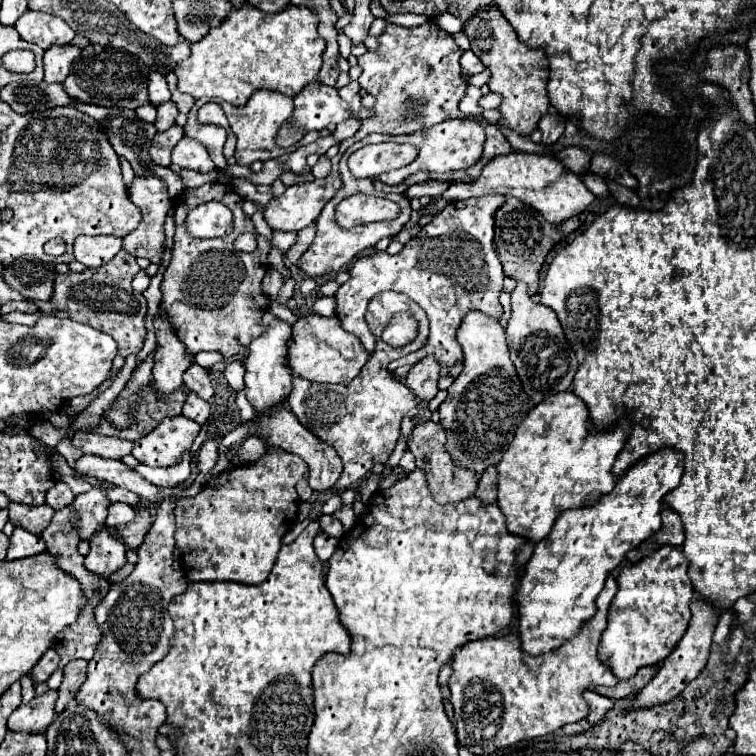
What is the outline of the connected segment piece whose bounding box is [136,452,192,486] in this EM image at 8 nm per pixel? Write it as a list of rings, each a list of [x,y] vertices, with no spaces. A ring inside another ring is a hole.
[[[186,452],[182,462],[178,466],[170,466],[170,468],[152,468],[152,466],[138,464],[136,472],[142,478],[146,478],[148,482],[152,482],[154,486],[182,486],[190,478],[190,472],[192,472],[190,456]]]

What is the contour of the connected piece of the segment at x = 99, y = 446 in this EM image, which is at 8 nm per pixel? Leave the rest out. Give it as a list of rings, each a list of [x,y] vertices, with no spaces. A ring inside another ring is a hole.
[[[80,432],[72,440],[74,446],[78,446],[84,454],[98,454],[102,458],[122,458],[132,452],[134,442],[122,440],[122,438],[110,438],[90,432]]]

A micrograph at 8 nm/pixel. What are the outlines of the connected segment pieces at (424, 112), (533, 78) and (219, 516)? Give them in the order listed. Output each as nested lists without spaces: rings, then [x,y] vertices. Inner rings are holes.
[[[434,20],[412,28],[388,24],[378,36],[378,48],[358,58],[358,64],[362,68],[358,82],[368,94],[376,96],[376,114],[364,120],[356,136],[344,140],[340,144],[340,150],[346,150],[372,132],[410,134],[448,118],[462,118],[458,104],[466,96],[468,82],[462,78],[460,56],[462,48],[448,32],[438,28]]]
[[[496,6],[476,14],[470,24],[466,26],[466,36],[470,38],[472,52],[486,64],[492,72],[488,82],[490,92],[502,96],[498,106],[500,120],[498,124],[514,130],[520,136],[530,136],[536,130],[538,120],[550,110],[550,100],[546,92],[548,84],[548,58],[544,50],[532,50],[518,40],[514,28],[506,22],[506,18],[498,12]]]
[[[274,450],[266,456],[262,456],[258,462],[252,462],[252,464],[244,464],[244,466],[234,466],[230,468],[228,472],[212,478],[212,484],[208,484],[198,496],[194,498],[180,498],[176,502],[176,508],[174,508],[174,514],[176,514],[176,546],[178,550],[182,552],[182,564],[184,564],[184,574],[190,582],[198,582],[198,580],[234,580],[234,582],[240,582],[240,584],[250,584],[250,586],[256,586],[256,584],[262,584],[274,562],[276,562],[276,556],[278,556],[278,550],[282,546],[282,536],[296,524],[296,514],[298,514],[298,494],[296,494],[296,482],[302,480],[302,478],[308,478],[308,466],[302,462],[302,458],[298,456],[292,456],[288,452],[282,452],[282,450]]]

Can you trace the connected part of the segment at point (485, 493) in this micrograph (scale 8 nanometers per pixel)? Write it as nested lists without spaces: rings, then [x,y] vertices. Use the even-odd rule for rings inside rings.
[[[490,466],[482,474],[482,478],[478,480],[478,488],[474,494],[482,500],[482,504],[494,504],[496,502],[496,480],[498,480],[496,466]]]

